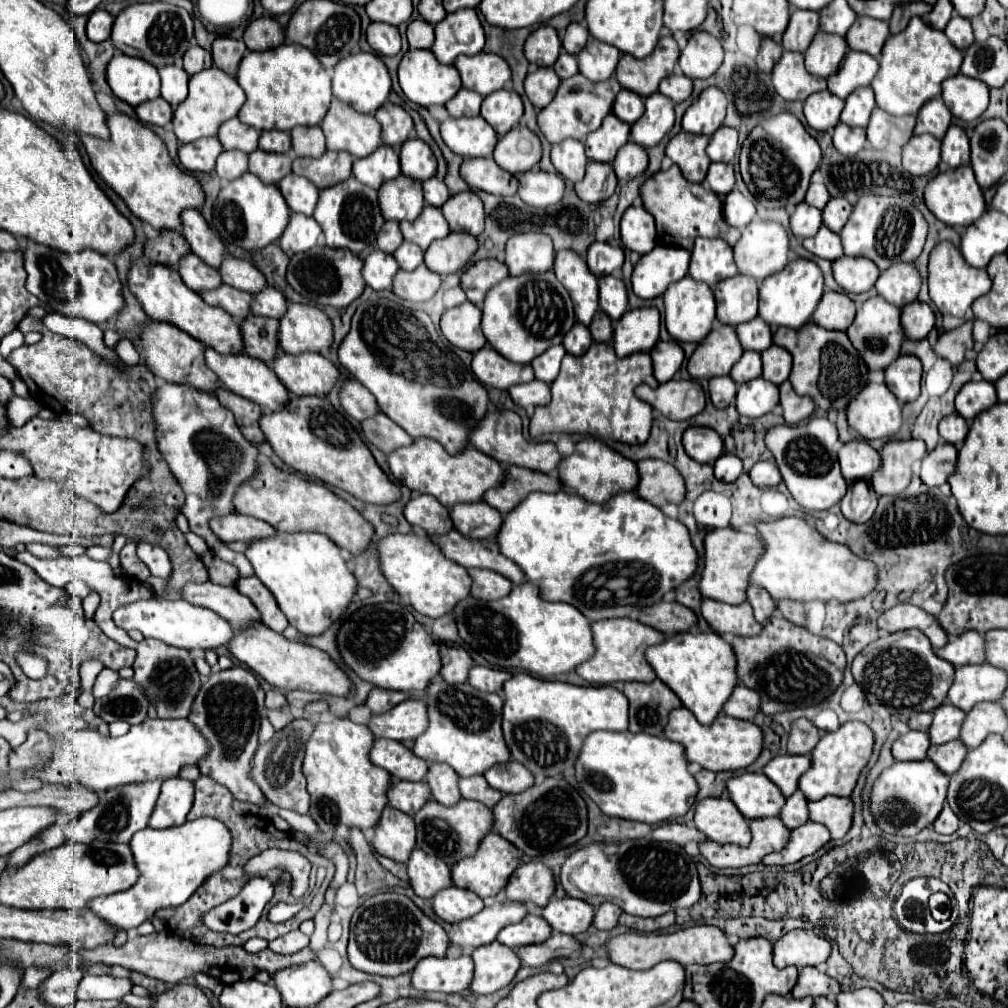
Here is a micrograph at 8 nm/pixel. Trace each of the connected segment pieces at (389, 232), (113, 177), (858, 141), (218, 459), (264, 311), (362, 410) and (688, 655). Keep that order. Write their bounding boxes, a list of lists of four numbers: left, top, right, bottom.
[[378,221,404,253],[76,113,204,231],[834,123,866,155],[152,383,258,577],[252,287,286,319],[340,379,378,421],[644,631,736,725]]

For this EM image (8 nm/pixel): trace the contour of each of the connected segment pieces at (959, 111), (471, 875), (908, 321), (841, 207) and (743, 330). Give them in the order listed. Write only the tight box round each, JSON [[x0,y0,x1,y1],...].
[[942,75,988,119],[450,831,518,897],[902,301,934,341],[822,197,852,233],[736,317,772,351]]

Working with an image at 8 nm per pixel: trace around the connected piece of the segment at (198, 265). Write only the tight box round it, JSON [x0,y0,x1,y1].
[178,253,222,291]

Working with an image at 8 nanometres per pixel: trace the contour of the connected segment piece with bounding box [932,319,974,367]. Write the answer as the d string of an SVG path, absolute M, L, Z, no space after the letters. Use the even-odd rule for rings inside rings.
M968 319L960 327L942 333L932 349L938 357L950 361L956 367L966 359L966 351L970 351L972 345L974 345L974 341L972 341L972 319Z

